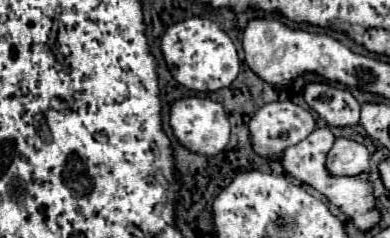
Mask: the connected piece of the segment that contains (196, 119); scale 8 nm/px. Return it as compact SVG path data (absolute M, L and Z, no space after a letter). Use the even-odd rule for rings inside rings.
M181 98L171 106L171 128L179 142L187 146L191 152L215 156L229 142L229 120L219 102L209 98Z

